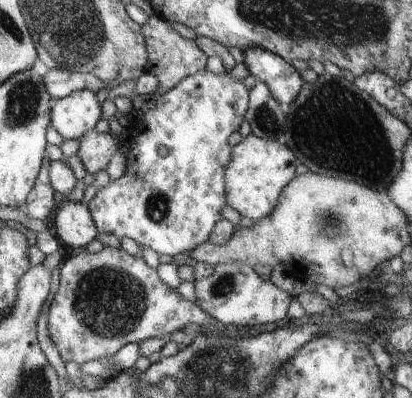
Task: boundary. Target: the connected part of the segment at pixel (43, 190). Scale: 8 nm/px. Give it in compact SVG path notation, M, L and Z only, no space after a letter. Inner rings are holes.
M48 154L45 157L42 172L38 174L37 184L23 206L25 213L33 220L45 221L49 211L55 208L55 189L52 187L50 174L48 173L50 159Z

